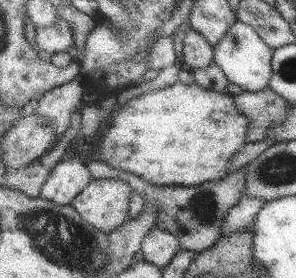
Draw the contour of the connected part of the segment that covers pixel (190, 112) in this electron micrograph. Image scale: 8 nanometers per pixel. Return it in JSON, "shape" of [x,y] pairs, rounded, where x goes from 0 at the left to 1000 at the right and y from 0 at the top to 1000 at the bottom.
{"shape":[[[598,291],[581,309],[510,324],[449,356],[439,356],[419,374],[412,392],[399,392],[389,399],[389,406],[372,414],[368,457],[358,471],[348,475],[345,493],[338,493],[331,572],[345,583],[355,583],[378,604],[432,615],[429,622],[449,622],[449,629],[476,637],[476,644],[490,644],[497,658],[544,665],[544,673],[564,665],[666,669],[713,651],[743,651],[770,637],[787,565],[794,565],[801,547],[814,543],[814,536],[828,529],[828,518],[838,514],[834,482],[845,478],[845,450],[848,428],[841,428],[841,421],[828,421],[828,414],[807,399],[807,381],[801,378],[797,356],[780,338],[693,320],[662,291],[655,291],[649,302],[618,302]]]}

